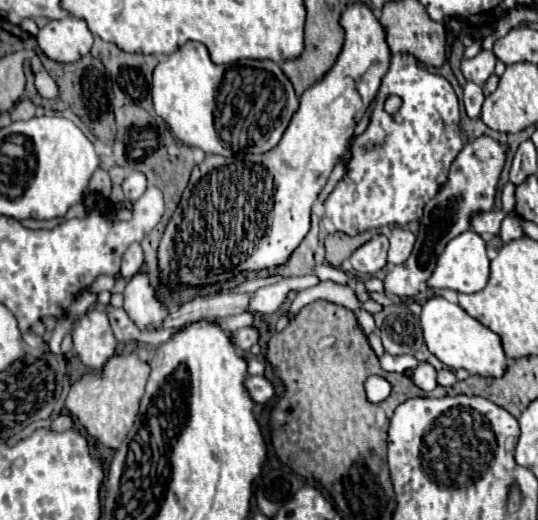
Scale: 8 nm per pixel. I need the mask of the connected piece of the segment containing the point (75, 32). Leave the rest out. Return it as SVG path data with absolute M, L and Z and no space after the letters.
M75 16L61 20L49 20L37 34L41 50L57 62L75 62L83 54L89 54L93 46L93 34L87 22Z

